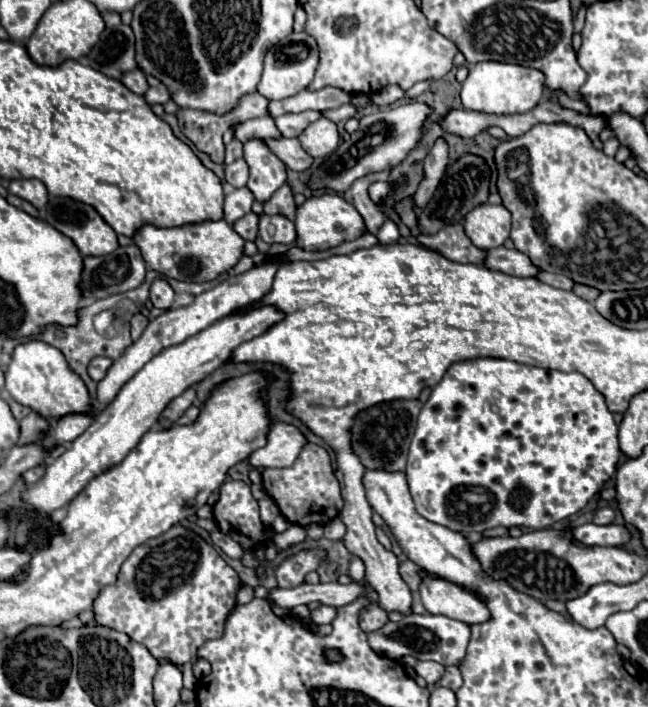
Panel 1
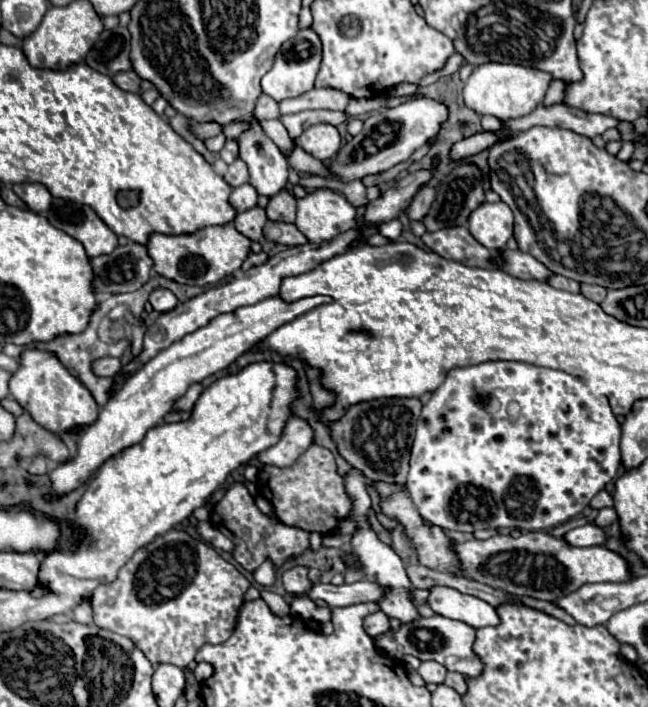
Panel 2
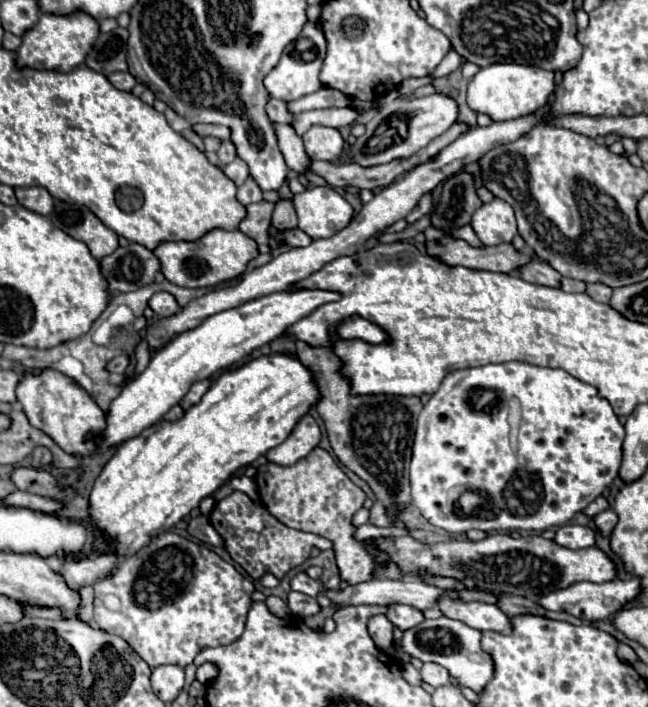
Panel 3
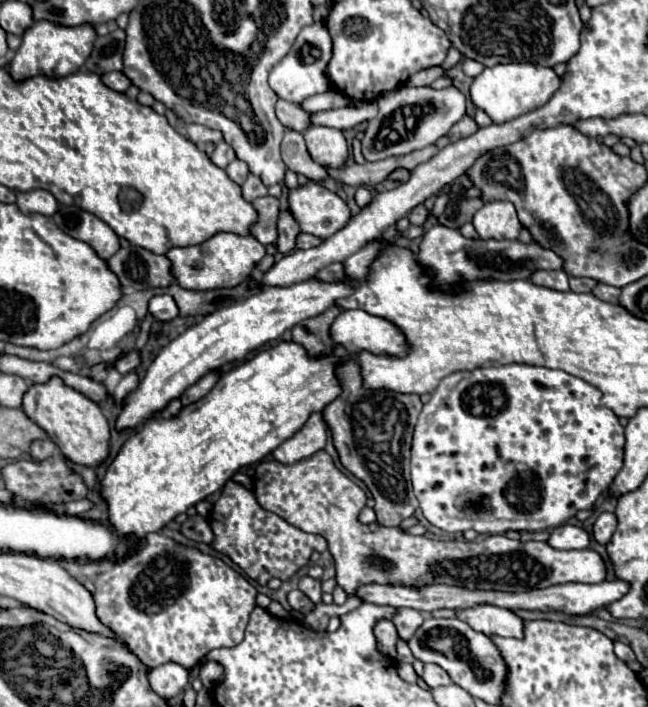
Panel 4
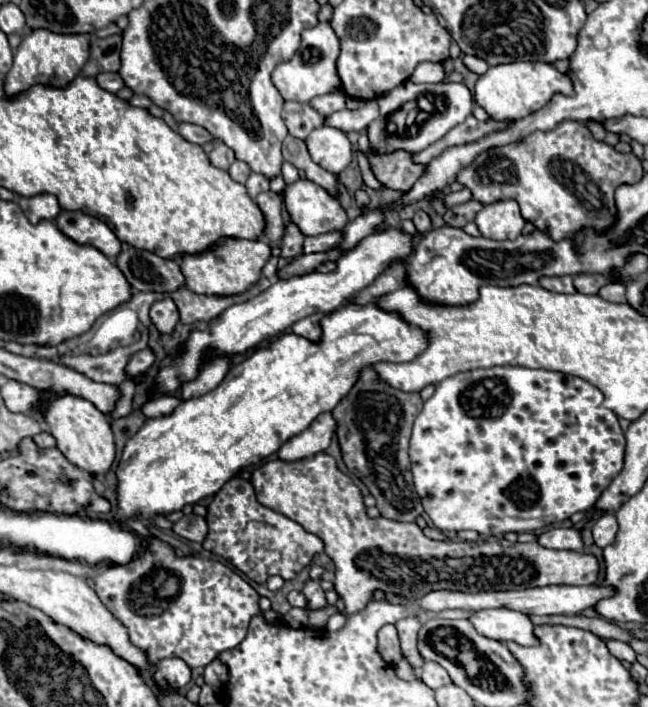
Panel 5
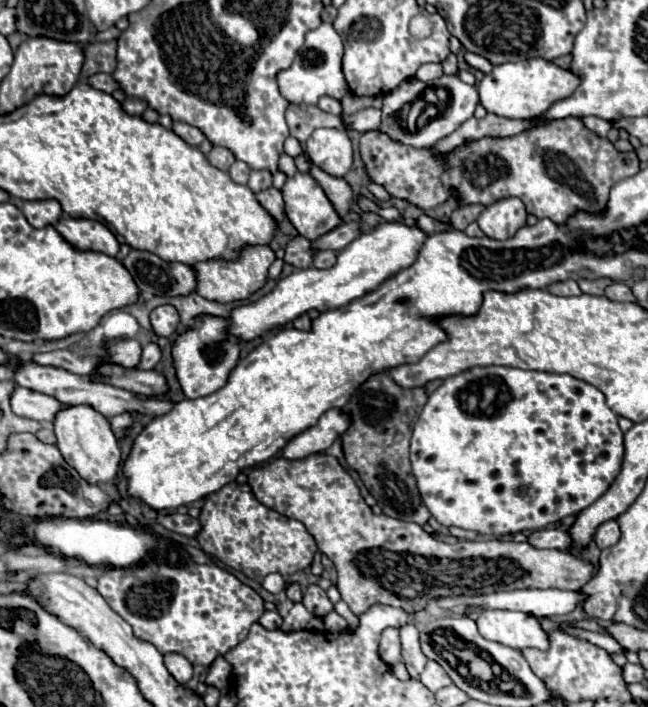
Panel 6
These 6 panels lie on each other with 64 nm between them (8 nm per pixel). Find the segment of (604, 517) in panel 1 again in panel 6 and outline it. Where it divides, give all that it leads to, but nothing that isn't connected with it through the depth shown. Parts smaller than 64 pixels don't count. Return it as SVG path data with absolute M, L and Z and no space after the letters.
M606 520L606 522L602 522L602 524L596 528L596 532L594 532L594 540L596 540L596 546L598 546L600 550L614 546L614 544L618 542L618 536L620 536L620 528L618 528L616 520Z

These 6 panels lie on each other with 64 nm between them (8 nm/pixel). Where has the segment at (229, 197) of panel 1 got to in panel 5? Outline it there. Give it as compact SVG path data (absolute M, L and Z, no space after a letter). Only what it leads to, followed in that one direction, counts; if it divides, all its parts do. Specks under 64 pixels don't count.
M250 174L248 182L246 182L246 190L250 198L256 198L260 192L268 192L270 190L270 182L264 176L258 174Z

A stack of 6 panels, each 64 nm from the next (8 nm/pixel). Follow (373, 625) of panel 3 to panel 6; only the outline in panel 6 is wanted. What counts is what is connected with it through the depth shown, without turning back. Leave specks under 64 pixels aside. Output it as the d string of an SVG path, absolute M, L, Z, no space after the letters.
M386 628L380 636L380 658L388 664L394 666L402 660L400 656L400 640L398 640L398 630L396 628Z

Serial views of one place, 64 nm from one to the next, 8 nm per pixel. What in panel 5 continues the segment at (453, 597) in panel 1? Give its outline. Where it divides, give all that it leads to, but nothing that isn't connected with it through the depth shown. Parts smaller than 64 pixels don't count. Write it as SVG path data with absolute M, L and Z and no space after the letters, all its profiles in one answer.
M508 608L480 610L470 616L478 634L492 640L514 640L522 646L534 644L534 624L522 612L510 612Z

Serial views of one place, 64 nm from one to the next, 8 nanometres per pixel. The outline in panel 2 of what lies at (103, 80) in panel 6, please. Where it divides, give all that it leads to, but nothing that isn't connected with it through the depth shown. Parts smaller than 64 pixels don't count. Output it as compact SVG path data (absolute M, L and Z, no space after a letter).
M128 70L128 72L118 72L118 76L112 78L122 90L126 92L140 92L140 76L134 72L134 70Z

